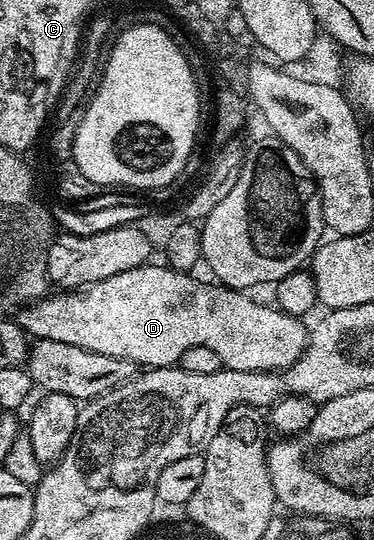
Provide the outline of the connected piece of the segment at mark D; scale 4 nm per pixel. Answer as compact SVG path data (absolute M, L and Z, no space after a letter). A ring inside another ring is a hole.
M145 264L138 268L130 268L130 272L118 272L118 276L110 276L106 280L96 282L92 286L83 287L79 292L56 292L58 294L45 296L39 301L32 302L19 311L18 321L23 328L25 334L33 339L45 338L46 340L58 340L61 344L74 344L74 348L86 348L90 352L102 352L102 356L114 356L118 360L126 360L135 364L140 368L159 368L161 366L176 366L180 357L184 355L190 348L206 348L212 349L218 356L218 360L222 360L225 368L237 370L238 372L283 372L288 367L295 364L304 354L304 349L308 347L309 327L301 321L301 319L290 316L286 312L282 312L275 305L267 306L264 302L255 302L248 292L239 290L229 290L227 286L219 284L211 284L207 286L204 282L192 278L191 273L183 270L174 270L167 264L161 266L152 266L153 264Z

